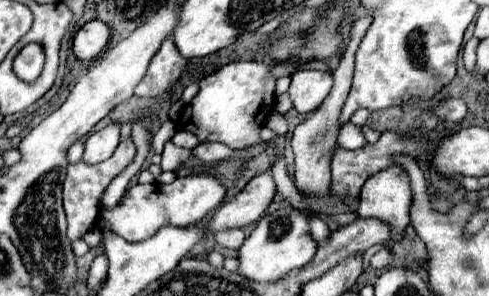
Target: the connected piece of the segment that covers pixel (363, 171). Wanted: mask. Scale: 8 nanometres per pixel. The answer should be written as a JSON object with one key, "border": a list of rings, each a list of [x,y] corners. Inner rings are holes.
{"border":[[[383,132],[381,138],[375,144],[367,144],[359,150],[343,150],[337,148],[333,162],[331,162],[331,172],[333,172],[333,180],[331,180],[331,192],[339,194],[339,196],[359,196],[361,186],[365,184],[365,180],[373,174],[377,174],[379,170],[391,166],[391,154],[399,152],[399,154],[409,154],[413,158],[423,156],[427,150],[427,144],[423,144],[421,140],[415,142],[415,138],[409,136],[397,136],[395,132]]]}

